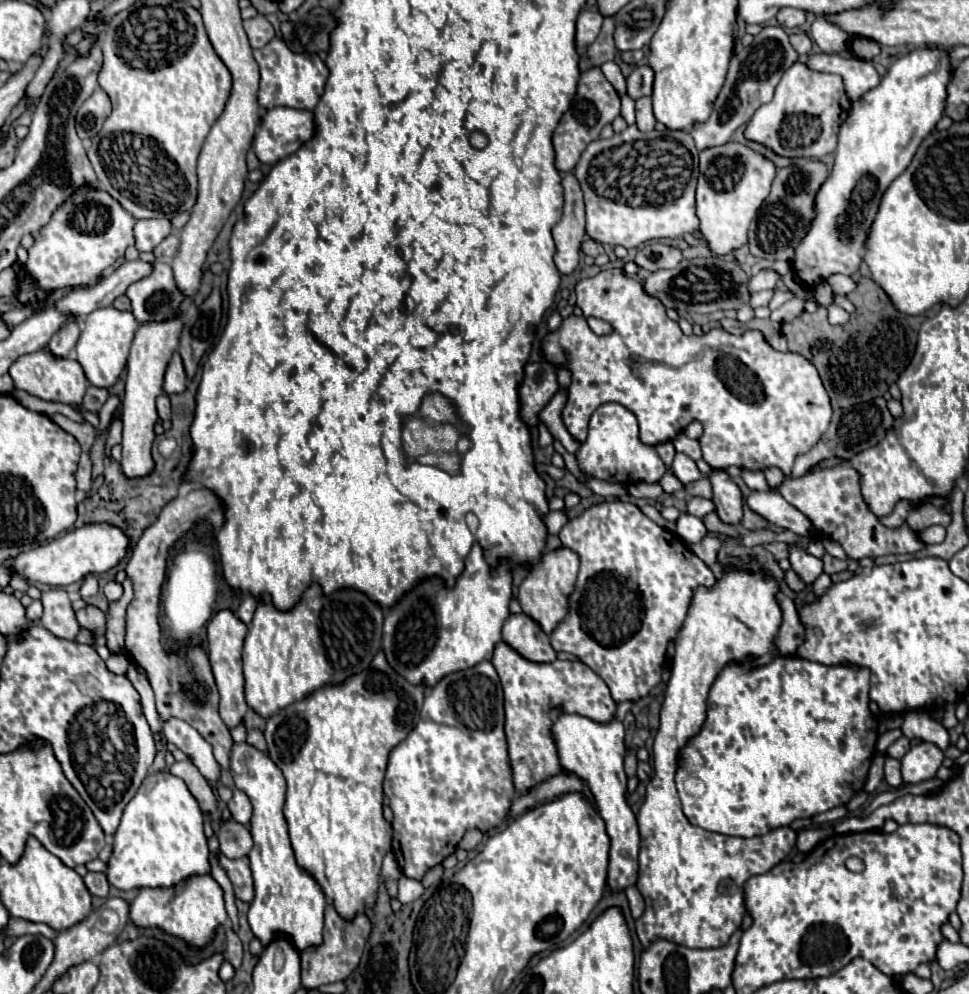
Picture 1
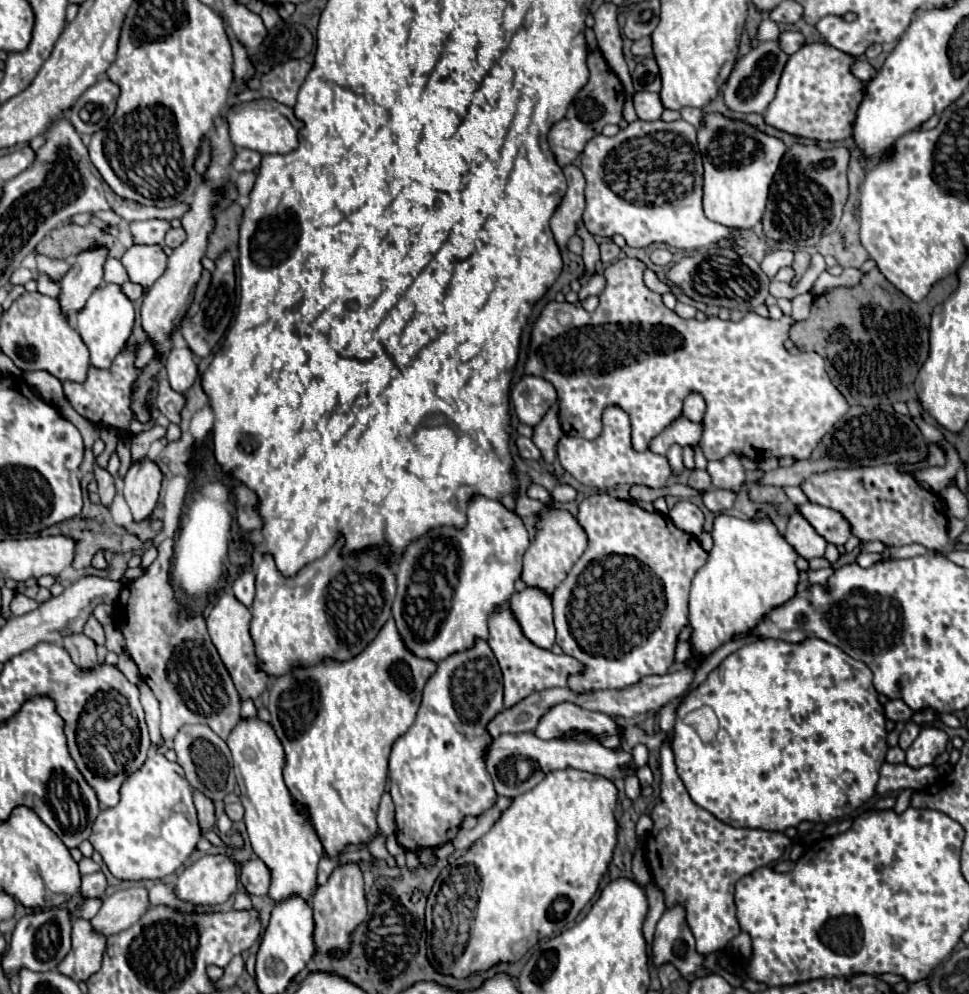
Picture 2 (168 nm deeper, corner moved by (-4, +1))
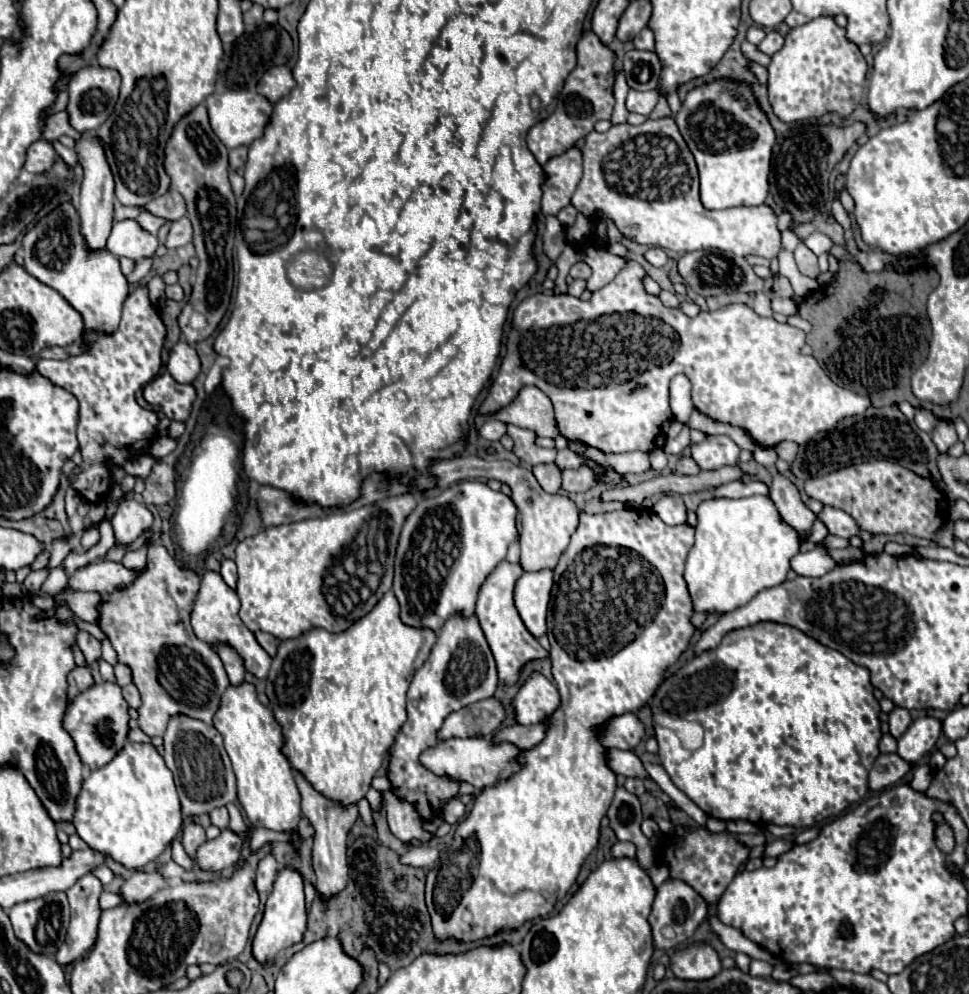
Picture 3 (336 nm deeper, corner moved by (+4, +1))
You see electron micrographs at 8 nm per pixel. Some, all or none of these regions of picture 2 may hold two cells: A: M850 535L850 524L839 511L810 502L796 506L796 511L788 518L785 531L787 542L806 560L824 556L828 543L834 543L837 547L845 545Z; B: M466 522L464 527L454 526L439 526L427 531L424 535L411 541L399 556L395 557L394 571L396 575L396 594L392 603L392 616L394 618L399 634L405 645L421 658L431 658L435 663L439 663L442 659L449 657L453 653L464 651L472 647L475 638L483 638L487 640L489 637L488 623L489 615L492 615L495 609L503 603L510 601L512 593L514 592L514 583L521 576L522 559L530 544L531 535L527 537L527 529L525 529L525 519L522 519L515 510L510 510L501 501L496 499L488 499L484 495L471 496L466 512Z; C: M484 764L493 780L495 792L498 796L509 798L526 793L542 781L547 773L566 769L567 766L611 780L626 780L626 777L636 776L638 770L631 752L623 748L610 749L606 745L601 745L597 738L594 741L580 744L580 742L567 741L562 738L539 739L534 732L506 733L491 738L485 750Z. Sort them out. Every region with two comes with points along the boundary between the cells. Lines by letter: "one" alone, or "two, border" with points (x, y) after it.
A: two, border (796, 510), (811, 525), (828, 542)
B: one
C: one

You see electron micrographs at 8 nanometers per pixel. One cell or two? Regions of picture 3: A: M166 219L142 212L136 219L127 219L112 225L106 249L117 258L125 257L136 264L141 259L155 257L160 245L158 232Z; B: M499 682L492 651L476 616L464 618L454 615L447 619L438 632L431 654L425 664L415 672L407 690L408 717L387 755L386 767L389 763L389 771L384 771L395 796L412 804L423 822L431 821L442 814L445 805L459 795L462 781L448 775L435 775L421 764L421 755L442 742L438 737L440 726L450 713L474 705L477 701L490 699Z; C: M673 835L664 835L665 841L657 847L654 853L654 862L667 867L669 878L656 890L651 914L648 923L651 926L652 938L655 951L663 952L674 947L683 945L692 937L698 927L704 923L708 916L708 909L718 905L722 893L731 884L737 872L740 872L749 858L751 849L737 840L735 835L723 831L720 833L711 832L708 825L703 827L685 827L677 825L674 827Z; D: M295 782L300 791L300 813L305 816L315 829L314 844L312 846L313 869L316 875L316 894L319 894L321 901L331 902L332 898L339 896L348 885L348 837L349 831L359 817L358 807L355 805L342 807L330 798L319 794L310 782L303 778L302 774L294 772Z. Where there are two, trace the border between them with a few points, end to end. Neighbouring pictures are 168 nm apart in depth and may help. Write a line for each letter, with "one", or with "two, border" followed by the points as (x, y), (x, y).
A: two, border (133, 220), (142, 228), (157, 236)
B: one
C: two, border (669, 878), (675, 878), (688, 884), (702, 898), (708, 908)
D: one

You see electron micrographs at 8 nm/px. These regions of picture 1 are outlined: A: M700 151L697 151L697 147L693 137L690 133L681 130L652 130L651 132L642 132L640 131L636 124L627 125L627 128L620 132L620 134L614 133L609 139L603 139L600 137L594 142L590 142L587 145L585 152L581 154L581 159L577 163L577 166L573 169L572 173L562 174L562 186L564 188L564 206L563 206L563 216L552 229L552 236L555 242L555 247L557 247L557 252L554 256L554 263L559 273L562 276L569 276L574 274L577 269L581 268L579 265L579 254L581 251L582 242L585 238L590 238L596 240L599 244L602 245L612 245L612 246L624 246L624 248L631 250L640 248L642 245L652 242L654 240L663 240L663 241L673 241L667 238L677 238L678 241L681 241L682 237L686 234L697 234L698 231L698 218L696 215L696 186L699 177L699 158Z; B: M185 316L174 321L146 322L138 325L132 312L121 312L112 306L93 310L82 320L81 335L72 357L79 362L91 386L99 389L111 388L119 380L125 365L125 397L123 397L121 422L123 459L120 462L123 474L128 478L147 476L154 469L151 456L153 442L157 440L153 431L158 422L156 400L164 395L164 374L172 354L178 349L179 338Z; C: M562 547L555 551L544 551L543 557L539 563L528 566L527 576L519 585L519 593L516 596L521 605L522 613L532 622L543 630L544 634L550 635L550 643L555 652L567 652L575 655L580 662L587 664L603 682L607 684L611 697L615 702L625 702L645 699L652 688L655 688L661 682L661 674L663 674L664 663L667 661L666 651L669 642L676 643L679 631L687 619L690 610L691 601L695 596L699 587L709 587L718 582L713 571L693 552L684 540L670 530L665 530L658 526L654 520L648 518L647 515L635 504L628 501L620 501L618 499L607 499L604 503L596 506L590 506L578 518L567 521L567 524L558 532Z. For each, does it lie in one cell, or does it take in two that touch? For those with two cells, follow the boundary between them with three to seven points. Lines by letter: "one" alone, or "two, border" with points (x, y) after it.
A: two, border (573, 173), (582, 193), (585, 213), (585, 234), (587, 237)
B: two, border (138, 325), (131, 345), (126, 364)
C: two, border (562, 547), (577, 554), (578, 574), (574, 590), (568, 597), (568, 612), (549, 634)

